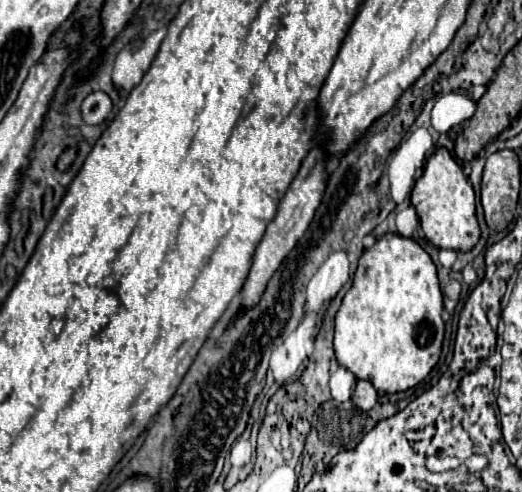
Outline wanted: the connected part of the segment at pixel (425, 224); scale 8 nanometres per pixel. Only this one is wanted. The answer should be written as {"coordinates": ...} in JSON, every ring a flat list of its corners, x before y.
{"coordinates":[[439,147,435,155,427,161,423,175,417,179,411,199,411,207,415,207,421,231,425,237,439,249,453,249,453,251,469,251,479,241,479,223,475,217,475,191,465,177,463,169,455,163,451,153,445,147]]}

